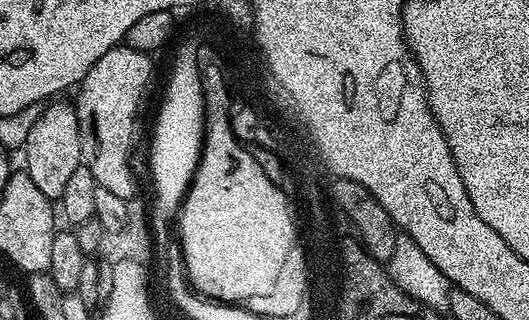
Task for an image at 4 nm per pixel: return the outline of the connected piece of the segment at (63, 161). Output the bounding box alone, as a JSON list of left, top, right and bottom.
[22,98,82,201]

